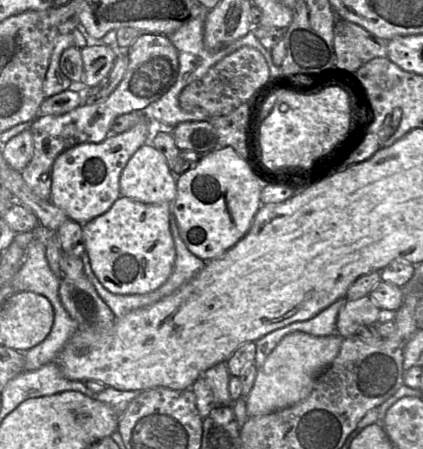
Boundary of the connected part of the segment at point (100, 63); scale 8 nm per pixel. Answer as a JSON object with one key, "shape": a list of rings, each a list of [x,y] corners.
{"shape":[[[93,45],[81,49],[83,61],[82,84],[95,87],[109,76],[117,58],[114,46]]]}

